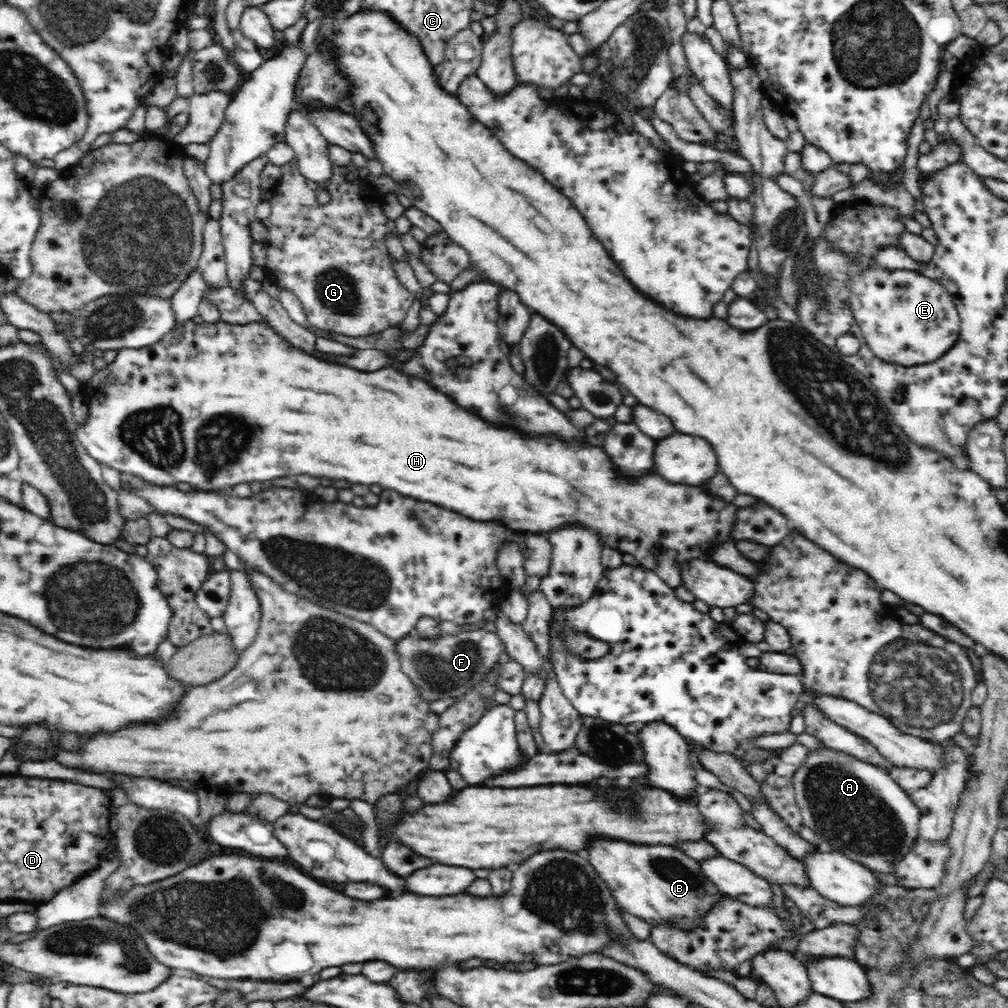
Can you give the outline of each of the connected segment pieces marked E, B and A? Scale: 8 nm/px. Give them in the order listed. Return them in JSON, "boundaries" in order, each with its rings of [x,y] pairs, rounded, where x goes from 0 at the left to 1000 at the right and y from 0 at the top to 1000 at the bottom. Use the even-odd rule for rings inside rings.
{"boundaries":[[[[857,265],[844,277],[844,311],[867,353],[892,362],[931,357],[948,341],[953,316],[941,291],[907,269]]],[[[603,830],[601,833],[584,831],[580,846],[595,872],[607,882],[606,886],[617,903],[646,919],[653,915],[670,915],[681,923],[690,922],[708,895],[718,889],[710,877],[698,868],[695,856],[671,840],[632,838]]],[[[818,741],[817,744],[813,746],[805,746],[802,753],[799,754],[798,758],[791,764],[787,771],[788,785],[789,785],[789,796],[793,801],[797,817],[806,821],[810,829],[817,834],[822,833],[822,836],[827,841],[832,841],[837,844],[837,848],[843,850],[843,852],[856,857],[862,863],[871,866],[877,866],[877,868],[887,867],[887,860],[899,849],[903,842],[907,839],[907,836],[913,831],[912,829],[912,816],[913,812],[915,812],[915,807],[913,803],[907,797],[897,783],[895,783],[881,768],[877,763],[873,762],[871,759],[860,758],[859,755],[851,754],[847,750],[841,750],[839,747],[830,746],[828,743],[823,743]]]]}

